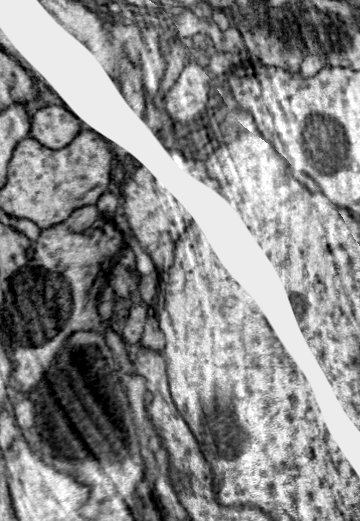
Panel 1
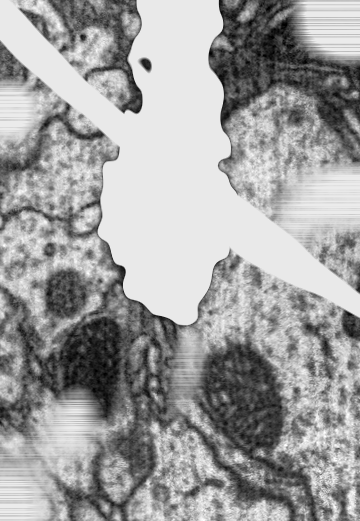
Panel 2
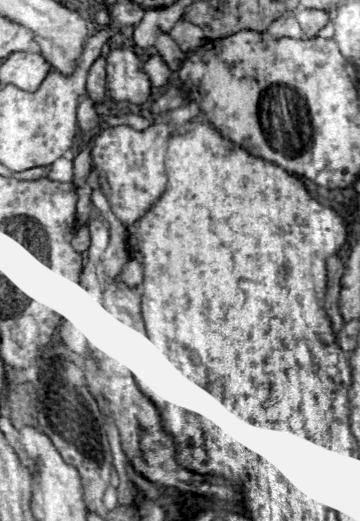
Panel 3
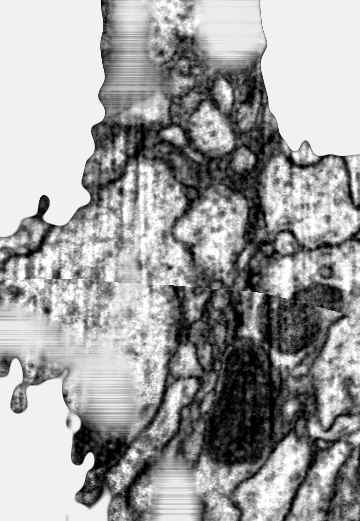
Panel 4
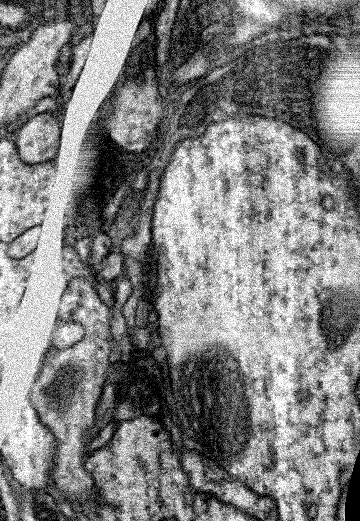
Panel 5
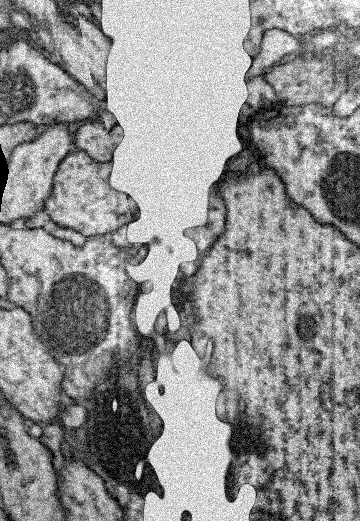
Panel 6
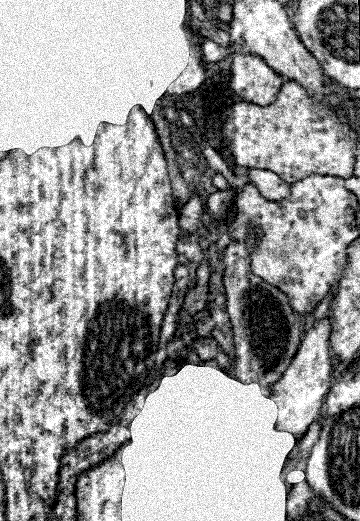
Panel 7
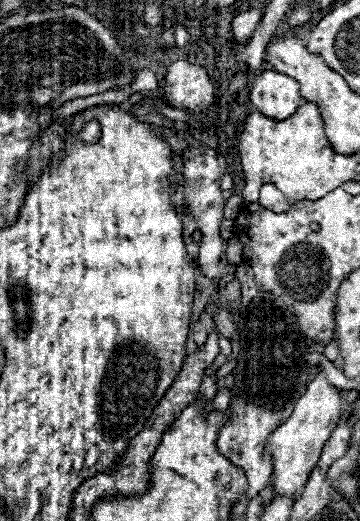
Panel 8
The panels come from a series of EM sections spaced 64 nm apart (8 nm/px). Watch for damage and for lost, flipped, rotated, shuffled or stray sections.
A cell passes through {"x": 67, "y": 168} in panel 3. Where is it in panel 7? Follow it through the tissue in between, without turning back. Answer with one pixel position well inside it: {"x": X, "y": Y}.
{"x": 268, "y": 184}

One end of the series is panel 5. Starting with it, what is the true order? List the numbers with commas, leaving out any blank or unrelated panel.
5, 7, 2, 8, 4, 1, 6, 3

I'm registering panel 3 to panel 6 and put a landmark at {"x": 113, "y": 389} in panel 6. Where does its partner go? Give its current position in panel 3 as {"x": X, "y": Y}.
{"x": 48, "y": 349}

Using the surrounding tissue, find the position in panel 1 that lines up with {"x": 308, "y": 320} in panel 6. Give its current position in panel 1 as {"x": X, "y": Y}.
{"x": 300, "y": 299}

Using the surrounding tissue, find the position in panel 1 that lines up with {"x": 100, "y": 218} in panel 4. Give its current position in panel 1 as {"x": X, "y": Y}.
{"x": 288, "y": 183}

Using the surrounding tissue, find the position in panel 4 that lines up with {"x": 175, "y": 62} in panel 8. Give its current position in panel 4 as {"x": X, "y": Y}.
{"x": 204, "y": 100}

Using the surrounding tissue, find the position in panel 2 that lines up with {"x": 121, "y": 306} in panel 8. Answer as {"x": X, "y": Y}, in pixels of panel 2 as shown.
{"x": 243, "y": 328}

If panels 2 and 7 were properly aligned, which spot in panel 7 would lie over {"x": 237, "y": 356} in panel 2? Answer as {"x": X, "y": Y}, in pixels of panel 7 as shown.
{"x": 112, "y": 321}

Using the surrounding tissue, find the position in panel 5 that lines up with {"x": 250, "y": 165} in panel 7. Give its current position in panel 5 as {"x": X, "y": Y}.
{"x": 67, "y": 227}

